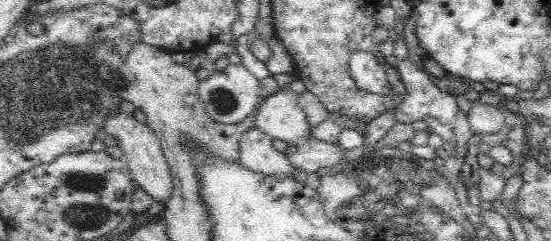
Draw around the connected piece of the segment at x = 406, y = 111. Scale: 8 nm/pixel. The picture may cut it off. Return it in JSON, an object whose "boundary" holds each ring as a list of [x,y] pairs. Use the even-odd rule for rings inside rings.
{"boundary":[[[408,59],[399,61],[394,71],[399,75],[399,79],[406,91],[405,99],[396,107],[395,116],[398,122],[411,124],[412,121],[420,121],[424,117],[436,117],[436,119],[444,119],[444,121],[454,119],[454,113],[458,110],[456,99],[452,97],[452,94],[442,93],[436,85],[432,85],[424,71],[420,71]]]}

